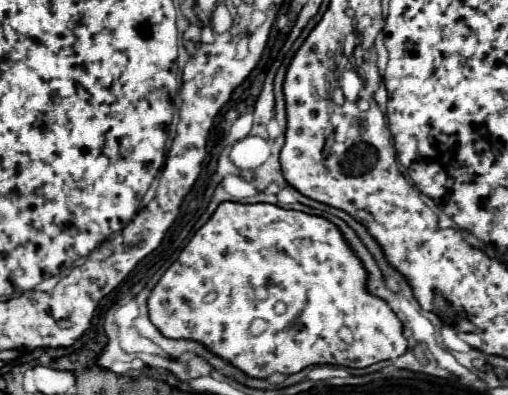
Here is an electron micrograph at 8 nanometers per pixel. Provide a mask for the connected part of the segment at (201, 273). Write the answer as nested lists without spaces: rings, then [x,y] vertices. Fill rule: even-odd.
[[[221,202],[217,206],[217,210],[213,212],[213,216],[195,232],[191,242],[181,250],[179,258],[167,268],[167,272],[161,276],[157,286],[151,290],[151,296],[147,300],[147,308],[149,308],[149,320],[153,322],[153,326],[165,338],[197,340],[209,352],[213,352],[215,356],[221,356],[225,362],[237,366],[241,372],[245,372],[251,378],[269,378],[273,372],[281,372],[281,374],[289,376],[289,374],[301,372],[305,366],[315,366],[315,364],[347,366],[347,368],[367,368],[367,366],[377,364],[377,362],[395,360],[395,358],[403,356],[411,348],[407,338],[403,336],[403,322],[395,316],[395,312],[389,308],[389,304],[385,300],[369,294],[367,278],[369,276],[367,276],[367,270],[363,268],[363,262],[359,260],[355,250],[349,246],[349,242],[345,240],[343,232],[333,222],[325,220],[323,216],[305,214],[305,212],[299,212],[299,210],[287,210],[287,208],[281,208],[281,206],[275,206],[275,204],[263,204],[263,202],[259,202],[259,204]],[[259,288],[265,288],[265,292],[267,292],[267,296],[263,300],[259,300],[255,296],[255,292]],[[341,328],[349,328],[349,332],[353,334],[353,340],[349,344],[345,340],[341,340],[341,336],[339,336]]]

